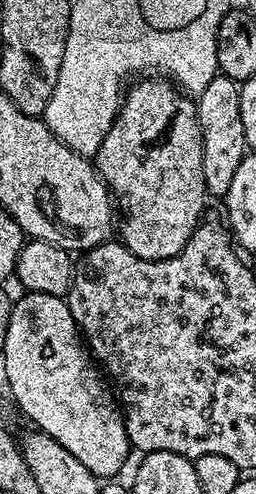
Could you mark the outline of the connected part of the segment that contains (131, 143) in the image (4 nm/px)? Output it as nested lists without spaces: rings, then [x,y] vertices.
[[[152,79],[137,80],[140,82],[125,92],[120,112],[98,147],[94,164],[109,190],[118,198],[119,212],[120,209],[124,212],[124,222],[118,225],[119,240],[136,257],[161,261],[178,255],[178,251],[186,247],[190,235],[194,235],[196,226],[205,216],[204,197],[209,196],[209,191],[202,175],[202,131],[196,101],[167,79],[148,80]]]

